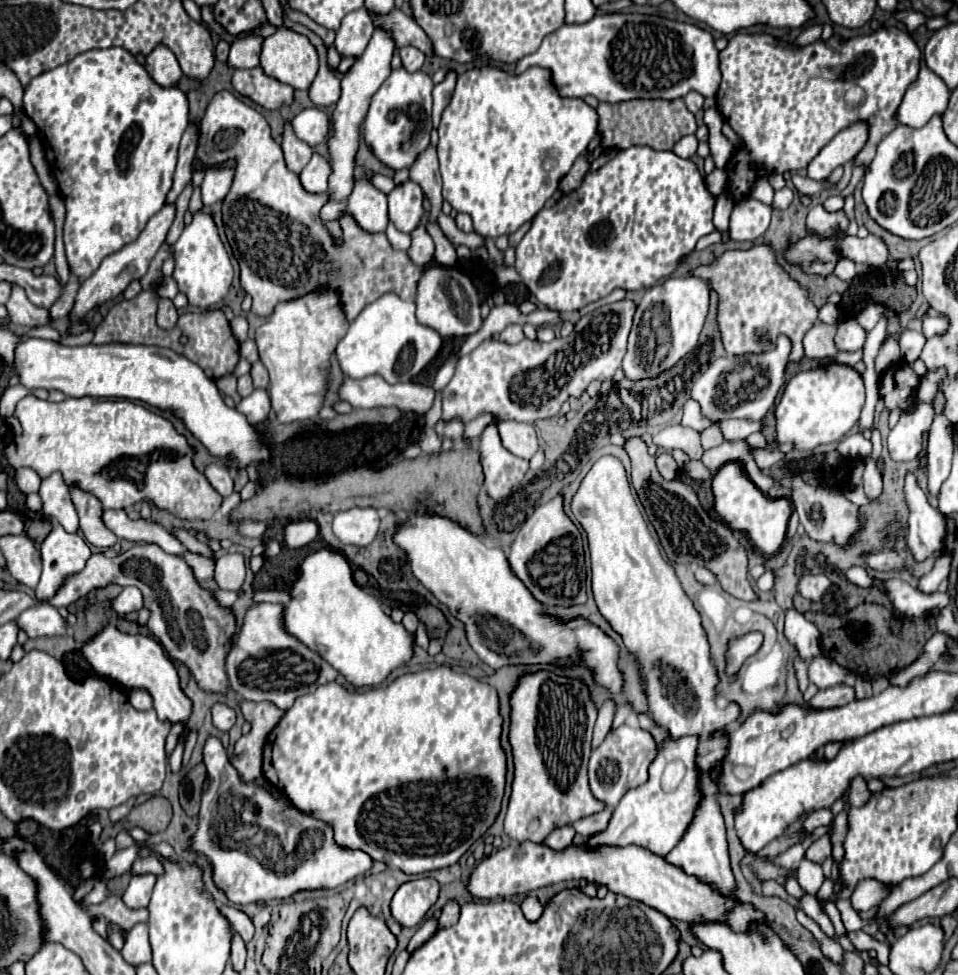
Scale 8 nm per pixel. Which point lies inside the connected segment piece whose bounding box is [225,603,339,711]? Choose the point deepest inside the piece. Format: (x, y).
(266, 664)

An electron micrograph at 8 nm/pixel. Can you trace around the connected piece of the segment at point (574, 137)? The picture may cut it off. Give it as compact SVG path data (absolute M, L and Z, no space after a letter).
M483 65L461 73L437 129L443 199L457 213L467 213L473 219L475 233L481 237L497 239L515 233L523 223L531 221L559 189L559 181L597 135L597 119L597 111L583 99L559 95L549 69L531 67L525 73L515 75L499 65Z

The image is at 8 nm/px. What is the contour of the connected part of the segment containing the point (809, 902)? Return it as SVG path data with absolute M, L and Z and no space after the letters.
M805 895L805 897L799 901L799 905L801 905L801 909L805 911L805 915L811 917L811 919L823 929L823 933L825 933L827 937L837 939L835 927L833 927L833 923L831 923L829 915L825 913L825 909L821 907L821 903L815 899L815 895Z

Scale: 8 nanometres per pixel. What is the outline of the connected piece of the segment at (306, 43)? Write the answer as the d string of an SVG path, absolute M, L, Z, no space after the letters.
M283 27L283 29L277 29L275 35L265 39L263 53L261 53L261 67L269 77L273 77L285 85L291 85L293 89L305 89L307 91L307 89L311 89L311 83L319 71L317 49L311 45L311 41L307 37L293 33L293 31Z

